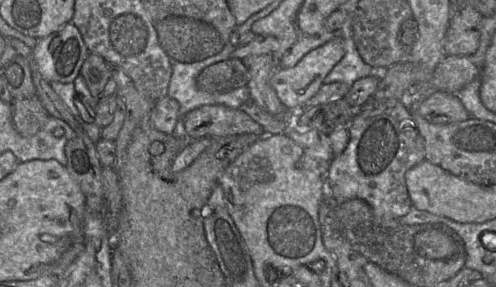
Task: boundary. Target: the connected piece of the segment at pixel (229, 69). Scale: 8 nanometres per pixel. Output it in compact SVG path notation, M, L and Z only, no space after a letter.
M230 58L212 64L198 75L196 84L209 93L227 92L244 87L248 82L248 71L240 59Z

